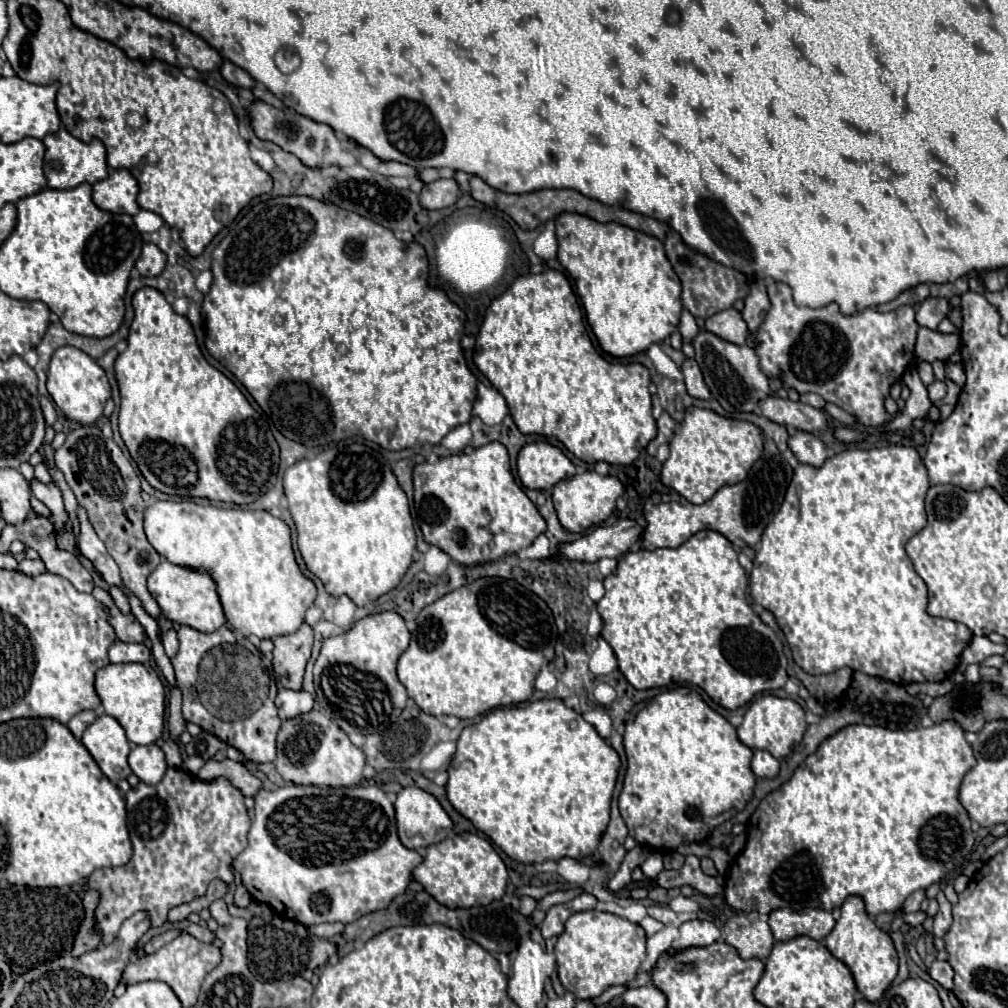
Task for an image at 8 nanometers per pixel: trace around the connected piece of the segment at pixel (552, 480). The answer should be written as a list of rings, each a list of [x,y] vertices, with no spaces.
[[[548,442],[526,444],[518,454],[518,478],[526,488],[548,490],[562,478],[572,478],[576,466],[570,458]]]

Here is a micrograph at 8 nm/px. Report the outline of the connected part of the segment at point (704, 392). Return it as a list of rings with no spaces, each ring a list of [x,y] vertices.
[[[686,358],[684,364],[682,364],[682,374],[684,374],[684,382],[686,382],[686,388],[688,388],[688,394],[694,396],[694,398],[710,398],[710,392],[708,392],[708,386],[702,378],[702,372],[696,364],[694,358]]]

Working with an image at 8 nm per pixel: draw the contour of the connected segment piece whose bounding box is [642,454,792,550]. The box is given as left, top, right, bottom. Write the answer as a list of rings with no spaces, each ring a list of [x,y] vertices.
[[[774,454],[774,456],[760,458],[752,466],[750,476],[746,480],[734,486],[722,486],[708,502],[700,506],[690,504],[686,498],[682,498],[676,492],[652,494],[650,500],[644,504],[646,528],[642,532],[642,546],[646,550],[678,548],[692,534],[708,528],[708,530],[720,532],[722,536],[726,536],[732,544],[740,548],[744,546],[752,548],[760,542],[764,528],[770,524],[770,520],[778,512],[778,506],[782,504],[790,478],[792,478],[792,466],[780,454]]]

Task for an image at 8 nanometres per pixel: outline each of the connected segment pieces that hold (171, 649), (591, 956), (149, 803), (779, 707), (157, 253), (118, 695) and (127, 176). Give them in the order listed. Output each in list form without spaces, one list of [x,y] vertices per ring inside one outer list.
[[[170,629],[164,633],[162,636],[162,644],[167,656],[170,656],[170,658],[174,657],[179,648],[179,641],[176,630]]]
[[[574,912],[566,922],[566,930],[556,942],[554,954],[558,960],[558,976],[564,988],[578,1000],[596,998],[606,988],[626,984],[636,978],[640,964],[646,960],[646,934],[640,924],[610,912]]]
[[[168,770],[162,782],[158,782],[156,786],[138,782],[138,786],[126,794],[126,810],[128,832],[134,846],[132,860],[124,866],[96,870],[92,876],[88,876],[88,884],[84,886],[86,890],[94,888],[100,892],[96,920],[98,928],[102,930],[102,944],[110,944],[116,938],[122,922],[138,910],[146,910],[150,914],[152,926],[162,926],[170,908],[200,898],[214,878],[222,878],[228,884],[234,882],[234,874],[230,872],[232,862],[218,856],[240,854],[246,848],[246,834],[250,830],[250,816],[244,806],[244,796],[226,778],[204,782],[184,770]]]
[[[758,696],[748,712],[744,714],[744,722],[738,728],[738,738],[752,750],[768,750],[774,754],[774,758],[784,758],[792,752],[792,748],[802,740],[808,724],[804,718],[804,710],[798,702],[790,698],[778,698],[778,696]]]
[[[144,244],[136,268],[142,276],[158,276],[166,268],[166,254],[156,244]]]
[[[138,662],[108,664],[96,672],[96,692],[104,712],[120,722],[132,744],[152,744],[162,736],[164,728],[164,684],[154,668]]]
[[[112,170],[108,178],[94,184],[94,204],[112,214],[138,214],[138,182],[128,170]]]

